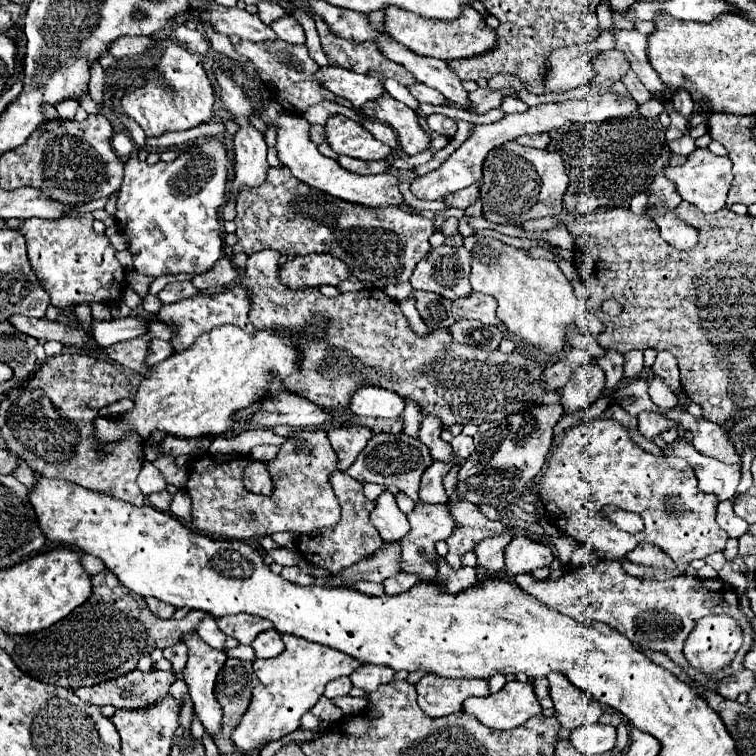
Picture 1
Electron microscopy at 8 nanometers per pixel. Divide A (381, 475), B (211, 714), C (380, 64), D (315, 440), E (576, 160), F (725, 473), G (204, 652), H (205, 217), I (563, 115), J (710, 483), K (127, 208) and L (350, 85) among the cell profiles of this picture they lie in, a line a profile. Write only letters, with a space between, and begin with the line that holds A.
A
B G
C
D
E
F J
H K
I
L

